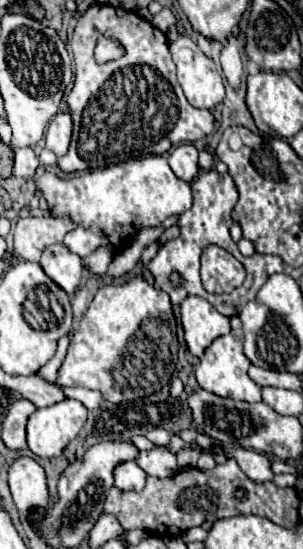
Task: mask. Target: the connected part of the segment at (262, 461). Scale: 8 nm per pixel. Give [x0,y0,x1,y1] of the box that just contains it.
[221,446,273,482]

